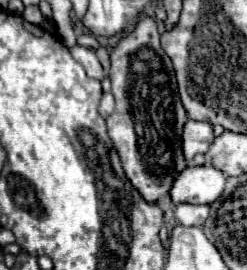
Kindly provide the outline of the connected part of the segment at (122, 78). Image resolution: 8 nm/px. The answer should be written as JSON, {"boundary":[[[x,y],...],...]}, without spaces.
{"boundary":[[[142,16],[134,24],[132,32],[128,32],[110,50],[110,82],[112,82],[112,96],[116,100],[116,110],[106,120],[108,136],[120,154],[126,178],[132,182],[132,186],[140,192],[140,196],[146,202],[156,204],[162,196],[168,196],[172,182],[188,166],[182,154],[182,128],[188,120],[188,114],[180,102],[174,68],[170,58],[164,54],[160,46],[160,34],[156,28],[156,20],[152,16]]]}

